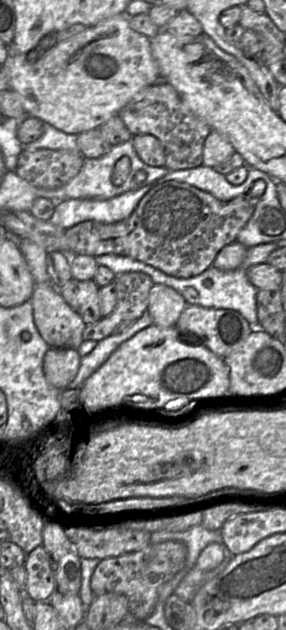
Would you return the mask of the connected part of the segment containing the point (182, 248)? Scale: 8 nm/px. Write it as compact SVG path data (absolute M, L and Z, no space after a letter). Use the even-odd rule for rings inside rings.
M170 180L157 183L126 219L111 224L84 221L66 229L68 255L97 257L115 254L141 261L172 277L197 276L212 265L224 246L236 241L265 188L265 181L257 180L246 193L223 202L184 182Z

